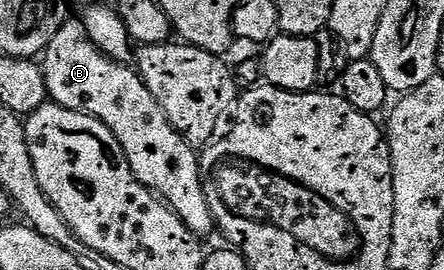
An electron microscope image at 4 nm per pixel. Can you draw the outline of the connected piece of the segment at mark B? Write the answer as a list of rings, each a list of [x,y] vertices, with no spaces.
[[[80,20],[64,22],[41,55],[40,65],[47,84],[48,98],[53,105],[63,106],[72,112],[80,112],[100,120],[100,124],[104,124],[104,128],[108,128],[108,132],[116,136],[120,148],[124,148],[128,168],[132,168],[140,184],[154,191],[171,210],[176,212],[176,216],[180,216],[180,220],[184,220],[184,224],[193,234],[207,236],[206,234],[215,233],[214,217],[208,208],[208,200],[204,196],[202,187],[199,155],[195,147],[189,146],[180,136],[180,132],[172,128],[168,116],[164,116],[164,108],[156,104],[156,96],[148,92],[137,69],[114,62],[103,50],[99,50],[98,45],[90,38],[86,25]]]

